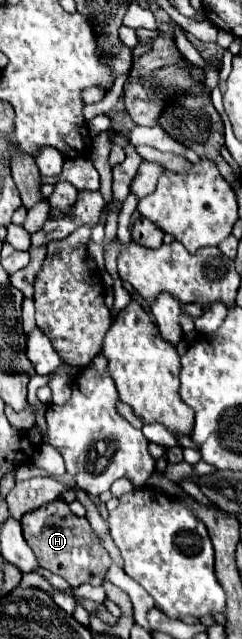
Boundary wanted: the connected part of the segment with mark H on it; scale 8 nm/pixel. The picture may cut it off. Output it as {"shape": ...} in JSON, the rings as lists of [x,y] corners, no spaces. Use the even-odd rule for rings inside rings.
{"shape":[[[63,499],[33,509],[31,513],[27,513],[27,517],[21,519],[21,527],[23,527],[23,537],[33,549],[39,567],[53,571],[55,575],[61,575],[71,587],[79,587],[83,583],[101,585],[101,581],[105,579],[103,573],[111,565],[111,557],[97,543],[89,521],[85,517],[73,515]]]}

